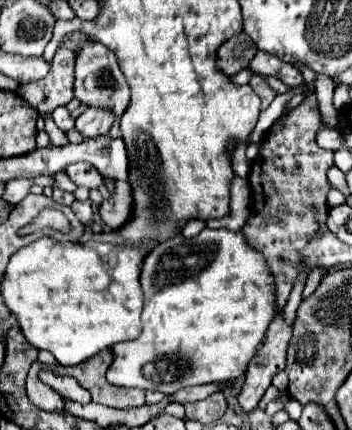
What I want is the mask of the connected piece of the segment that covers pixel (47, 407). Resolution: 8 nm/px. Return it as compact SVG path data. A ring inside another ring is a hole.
M34 361L30 371L28 371L28 397L30 401L44 409L44 411L64 411L64 401L60 397L60 393L56 393L54 389L44 389L44 383L38 379L38 371L42 369L40 361Z

